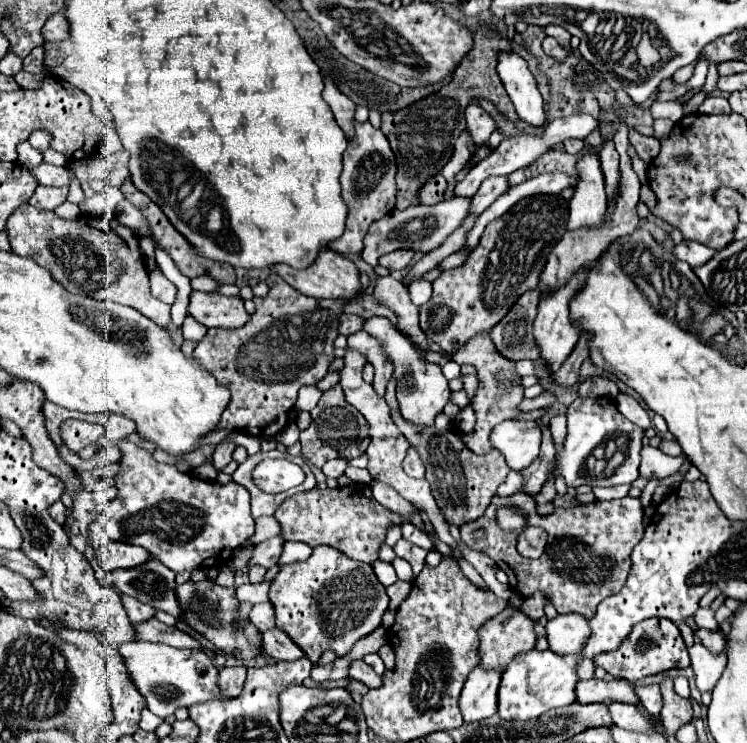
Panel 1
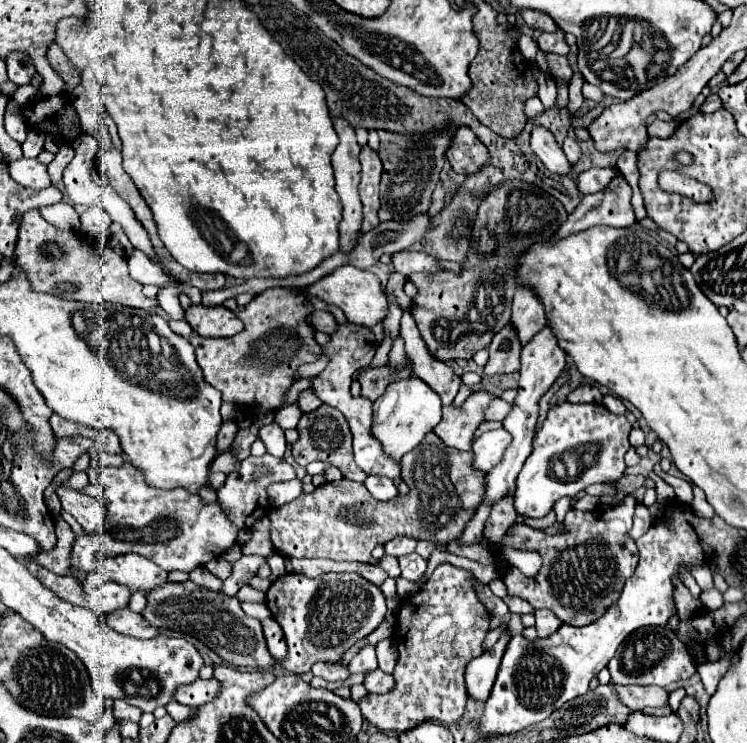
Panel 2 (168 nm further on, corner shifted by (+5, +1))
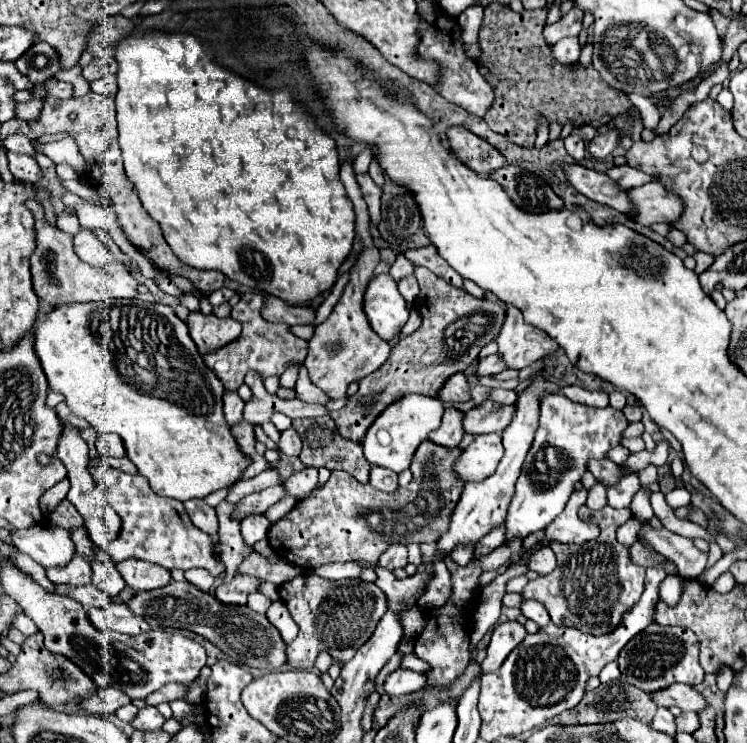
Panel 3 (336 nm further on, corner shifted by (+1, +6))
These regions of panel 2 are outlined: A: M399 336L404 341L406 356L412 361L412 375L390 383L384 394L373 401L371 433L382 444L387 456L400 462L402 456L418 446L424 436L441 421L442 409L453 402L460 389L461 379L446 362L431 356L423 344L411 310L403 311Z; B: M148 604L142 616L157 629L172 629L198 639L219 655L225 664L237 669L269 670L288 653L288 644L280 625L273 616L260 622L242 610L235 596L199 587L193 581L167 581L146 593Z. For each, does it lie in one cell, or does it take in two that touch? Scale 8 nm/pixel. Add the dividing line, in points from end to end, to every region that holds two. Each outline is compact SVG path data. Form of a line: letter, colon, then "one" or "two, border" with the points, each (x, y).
A: two, border (412, 374), (419, 376), (434, 391), (443, 406)
B: two, border (261, 622), (267, 651), (275, 660)

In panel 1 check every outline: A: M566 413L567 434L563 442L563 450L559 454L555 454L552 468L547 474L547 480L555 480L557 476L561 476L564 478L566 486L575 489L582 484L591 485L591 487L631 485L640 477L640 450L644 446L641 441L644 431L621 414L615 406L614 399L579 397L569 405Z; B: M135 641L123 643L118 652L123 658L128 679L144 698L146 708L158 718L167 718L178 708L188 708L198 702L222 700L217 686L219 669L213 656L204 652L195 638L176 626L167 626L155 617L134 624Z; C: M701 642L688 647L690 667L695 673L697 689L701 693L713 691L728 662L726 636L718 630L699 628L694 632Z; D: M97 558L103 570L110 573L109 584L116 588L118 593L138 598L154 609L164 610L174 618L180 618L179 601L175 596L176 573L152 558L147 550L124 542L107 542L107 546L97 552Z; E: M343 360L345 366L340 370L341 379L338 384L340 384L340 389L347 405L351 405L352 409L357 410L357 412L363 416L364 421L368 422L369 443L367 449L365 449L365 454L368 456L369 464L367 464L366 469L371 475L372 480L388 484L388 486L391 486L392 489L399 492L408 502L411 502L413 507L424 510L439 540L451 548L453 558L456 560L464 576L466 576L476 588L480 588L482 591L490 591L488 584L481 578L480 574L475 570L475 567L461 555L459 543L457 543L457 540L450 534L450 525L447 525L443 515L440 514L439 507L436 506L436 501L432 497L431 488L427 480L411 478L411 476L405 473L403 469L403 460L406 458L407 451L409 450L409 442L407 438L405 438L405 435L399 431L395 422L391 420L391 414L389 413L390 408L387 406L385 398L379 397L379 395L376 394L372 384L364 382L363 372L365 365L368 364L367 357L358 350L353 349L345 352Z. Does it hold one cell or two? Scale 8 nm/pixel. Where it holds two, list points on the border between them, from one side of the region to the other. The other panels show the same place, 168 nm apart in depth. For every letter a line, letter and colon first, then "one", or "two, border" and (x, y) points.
A: one
B: two, border (135, 641), (162, 642), (174, 646), (199, 647)
C: two, border (700, 642), (714, 653), (725, 649)
D: two, border (151, 558), (135, 568), (118, 568), (109, 572)
E: one

